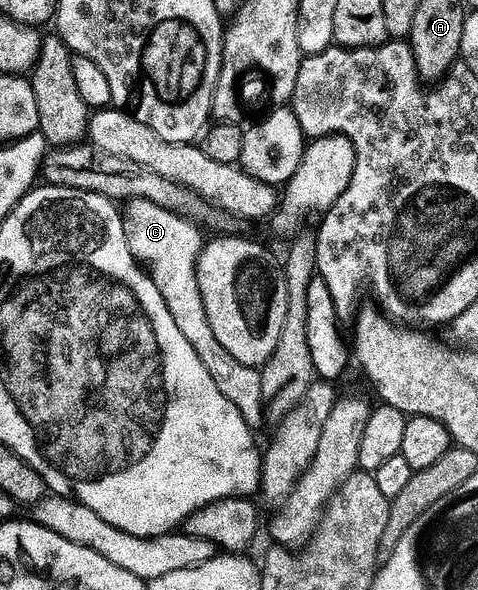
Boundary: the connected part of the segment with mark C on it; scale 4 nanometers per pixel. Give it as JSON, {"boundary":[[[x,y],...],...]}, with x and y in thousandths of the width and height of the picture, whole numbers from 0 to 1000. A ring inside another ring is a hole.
{"boundary":[[[308,339],[270,341],[255,359],[255,375],[264,408],[282,441],[320,471],[320,481],[335,492],[368,553],[410,593],[444,647],[460,661],[460,668],[469,668],[469,675],[477,675],[485,688],[502,695],[523,727],[540,729],[552,719],[542,625],[494,614],[494,607],[485,607],[485,600],[477,600],[477,593],[469,593],[469,586],[452,580],[452,566],[444,566],[444,553],[435,553],[412,463],[414,431],[427,419],[425,388],[406,375],[372,366],[360,356],[343,356],[343,349],[326,349],[326,342]]]}

